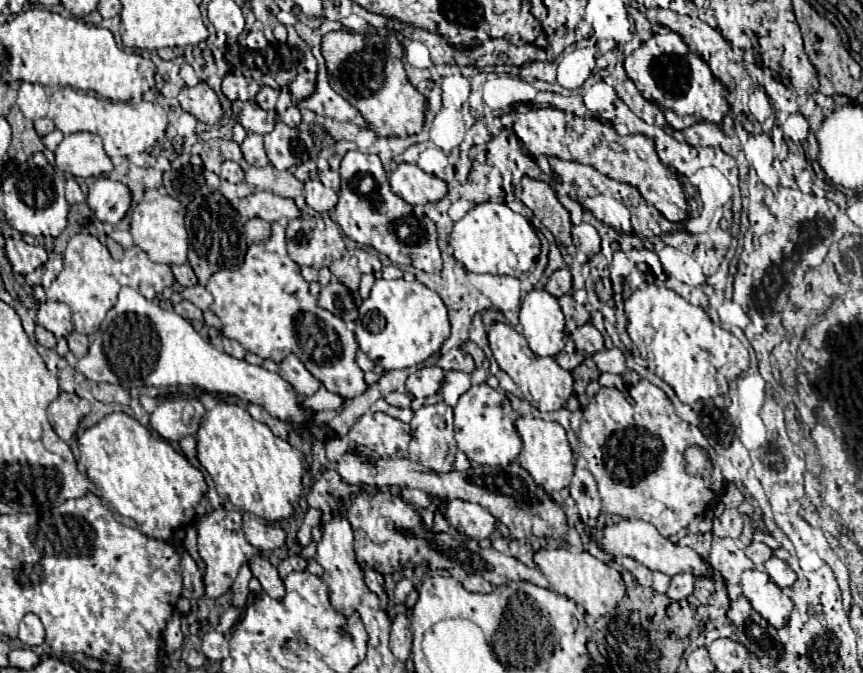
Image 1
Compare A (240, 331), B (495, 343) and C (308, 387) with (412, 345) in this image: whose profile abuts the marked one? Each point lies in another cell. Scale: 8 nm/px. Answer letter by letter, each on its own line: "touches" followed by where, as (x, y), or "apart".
A: touches (355, 338)
B: apart
C: apart

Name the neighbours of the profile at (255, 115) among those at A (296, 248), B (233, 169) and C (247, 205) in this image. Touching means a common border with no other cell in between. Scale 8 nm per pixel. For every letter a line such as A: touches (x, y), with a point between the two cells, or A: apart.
A: apart
B: apart
C: apart

